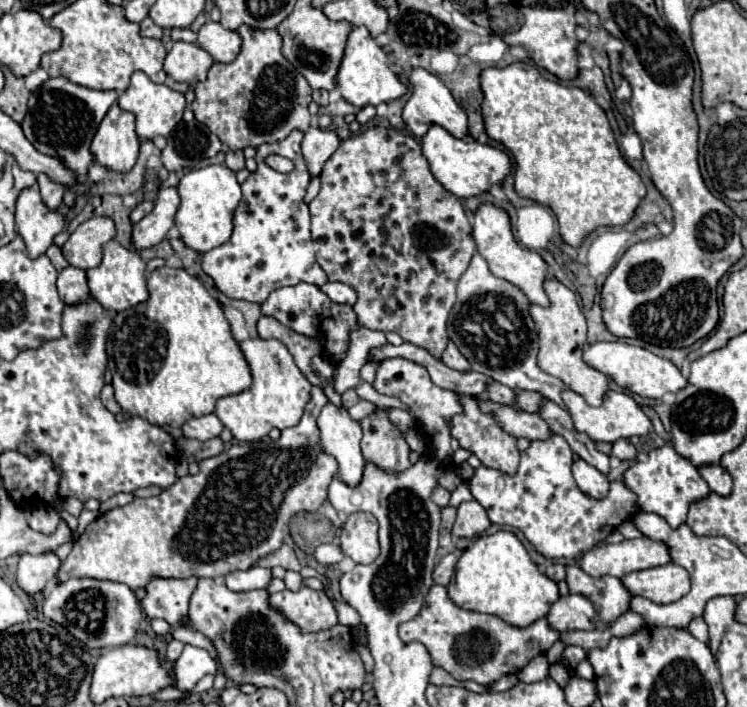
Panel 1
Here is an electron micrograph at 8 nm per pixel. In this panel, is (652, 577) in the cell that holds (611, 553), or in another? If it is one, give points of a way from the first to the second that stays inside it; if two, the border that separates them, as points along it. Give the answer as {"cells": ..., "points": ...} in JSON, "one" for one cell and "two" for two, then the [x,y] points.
{"cells":"two","points":[[621,579],[631,572],[664,566],[672,561]]}

